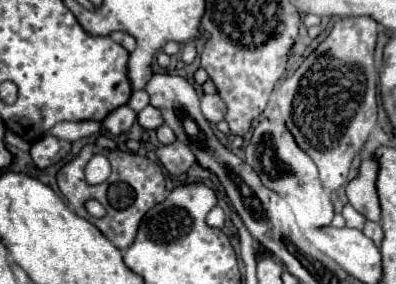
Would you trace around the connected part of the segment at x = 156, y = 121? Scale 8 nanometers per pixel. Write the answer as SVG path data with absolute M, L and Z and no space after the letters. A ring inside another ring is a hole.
M148 105L138 113L138 123L140 123L142 129L150 131L150 129L158 129L164 123L164 119L162 119L162 115L160 115L160 111L156 107Z

